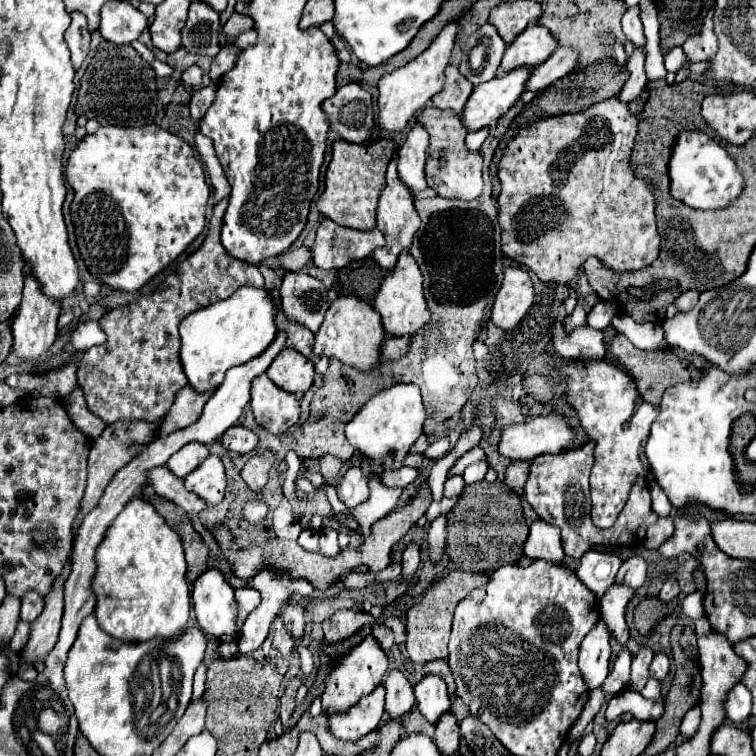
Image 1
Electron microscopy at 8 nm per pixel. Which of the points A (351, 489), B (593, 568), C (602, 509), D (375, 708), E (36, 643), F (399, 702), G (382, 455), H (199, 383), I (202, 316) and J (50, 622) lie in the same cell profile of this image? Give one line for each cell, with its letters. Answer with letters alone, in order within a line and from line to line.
A
B
C
D
E J
F
G
H I

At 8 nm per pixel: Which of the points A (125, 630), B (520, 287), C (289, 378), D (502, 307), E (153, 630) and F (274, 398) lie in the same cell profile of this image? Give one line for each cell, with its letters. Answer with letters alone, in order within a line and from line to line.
A E
B D
C
F

